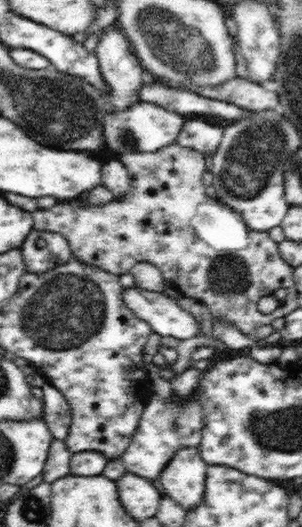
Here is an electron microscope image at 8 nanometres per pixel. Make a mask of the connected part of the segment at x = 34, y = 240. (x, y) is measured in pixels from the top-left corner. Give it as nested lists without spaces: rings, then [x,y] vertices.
[[[36,230],[26,236],[26,244],[21,247],[25,270],[42,274],[58,265],[73,262],[75,256],[68,241],[61,234]]]

